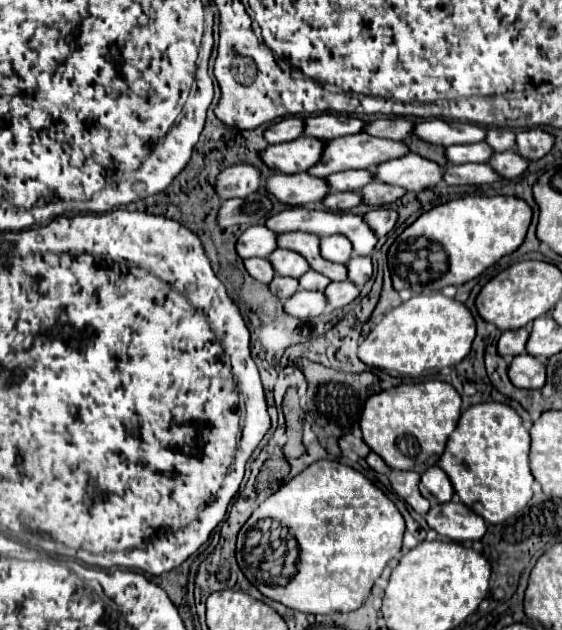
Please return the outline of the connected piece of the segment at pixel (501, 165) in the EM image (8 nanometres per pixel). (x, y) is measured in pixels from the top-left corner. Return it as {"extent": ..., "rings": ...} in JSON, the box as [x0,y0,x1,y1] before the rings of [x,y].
{"extent":[487,150,529,180],"rings":[[[507,150],[507,152],[495,154],[493,158],[487,160],[487,164],[489,164],[497,174],[501,174],[501,176],[507,178],[507,180],[517,178],[517,176],[523,174],[525,168],[529,166],[529,164],[523,162],[523,158],[519,158],[519,154],[515,154],[513,150]]]}

